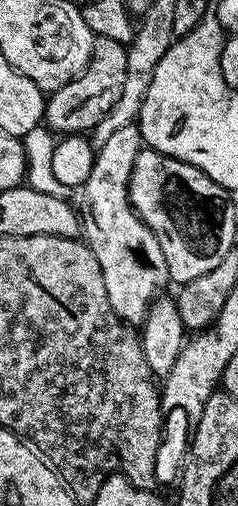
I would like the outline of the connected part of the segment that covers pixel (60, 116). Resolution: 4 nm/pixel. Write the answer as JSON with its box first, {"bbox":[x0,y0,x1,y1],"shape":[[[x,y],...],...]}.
{"bbox":[45,37,127,134],"shape":[[[96,37],[93,41],[93,59],[71,82],[59,86],[59,90],[48,93],[45,101],[45,119],[50,132],[54,134],[89,134],[93,127],[119,102],[119,94],[123,94],[123,78],[127,78],[127,48],[126,45],[114,42],[111,38]]]}

